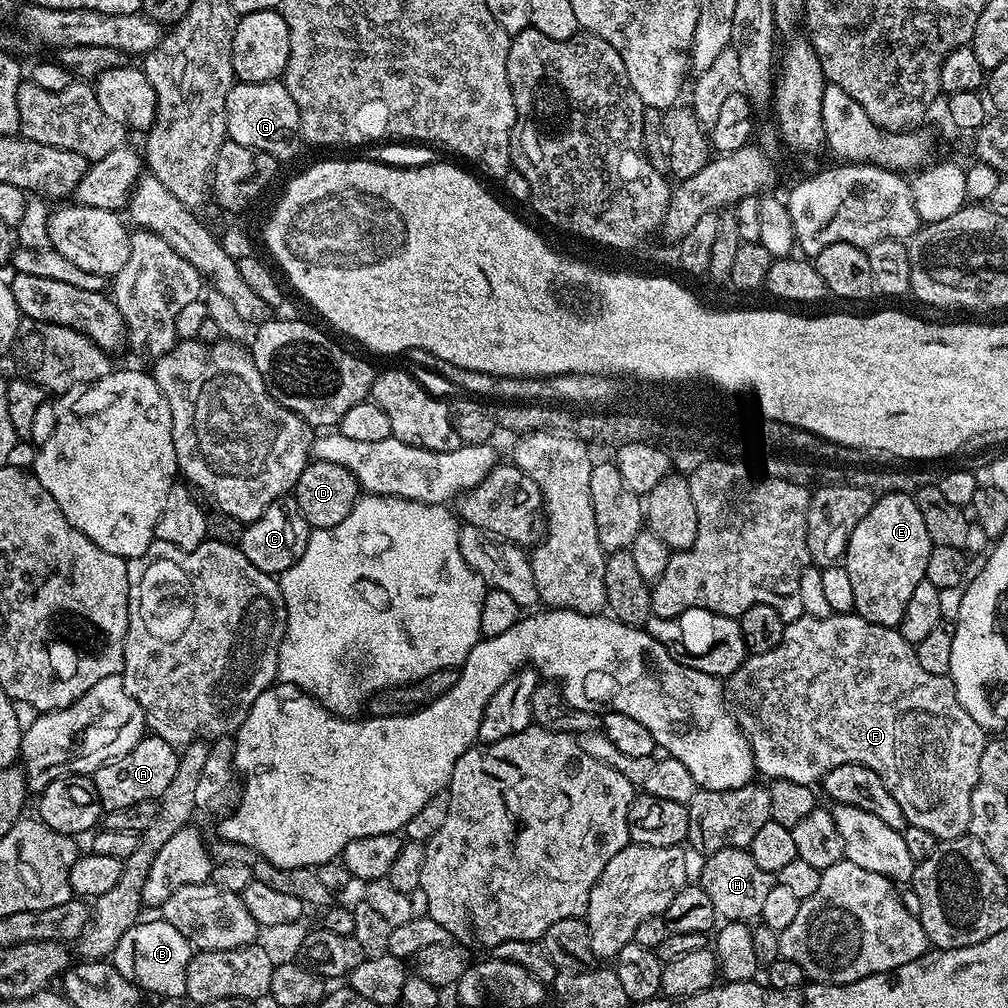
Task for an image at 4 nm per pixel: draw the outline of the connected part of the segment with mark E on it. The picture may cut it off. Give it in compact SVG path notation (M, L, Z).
M907 492L877 495L870 514L854 526L842 561L854 589L855 615L878 626L896 628L900 625L914 586L925 580L926 562L930 562L933 547L915 495Z

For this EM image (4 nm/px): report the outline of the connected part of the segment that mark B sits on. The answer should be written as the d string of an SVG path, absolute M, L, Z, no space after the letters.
M144 918L118 939L116 948L111 952L110 962L118 974L122 974L122 978L140 987L141 993L153 992L156 998L180 1000L186 997L186 966L190 966L193 951L192 943L182 938L182 934L178 934L170 922L162 918Z

